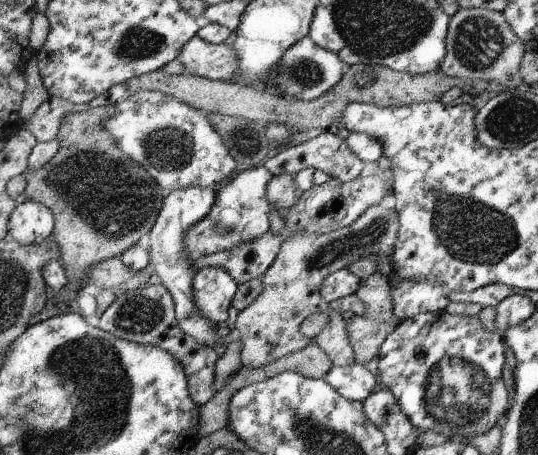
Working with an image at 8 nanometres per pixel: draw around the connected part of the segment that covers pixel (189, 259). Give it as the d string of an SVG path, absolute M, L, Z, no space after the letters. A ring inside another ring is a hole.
M191 186L183 189L171 190L163 200L163 208L156 219L155 226L151 228L150 236L150 269L160 277L161 283L171 292L175 301L175 316L179 327L185 333L192 335L202 346L213 345L218 340L218 323L213 323L201 315L197 309L193 290L191 287L196 272L193 262L196 256L185 247L184 237L200 219L207 215L215 199L215 190L212 187Z

